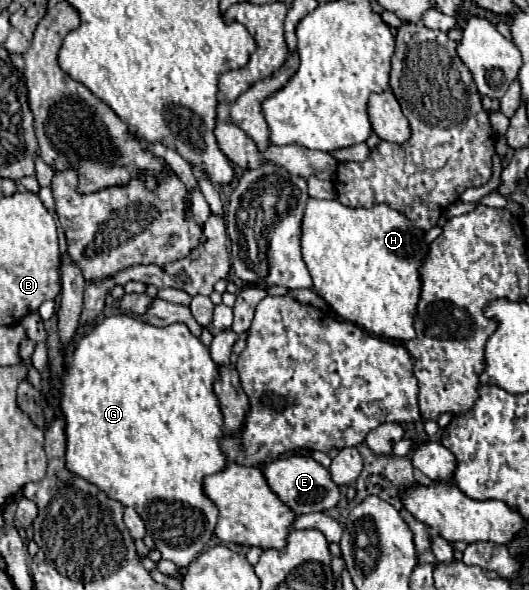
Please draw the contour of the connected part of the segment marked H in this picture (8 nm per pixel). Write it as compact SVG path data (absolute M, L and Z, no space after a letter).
M310 198L302 222L302 254L316 292L336 310L336 314L374 336L408 342L416 336L414 314L422 286L418 268L430 250L424 236L424 230L414 226L404 214L388 204L376 204L372 208L348 208L338 200Z

